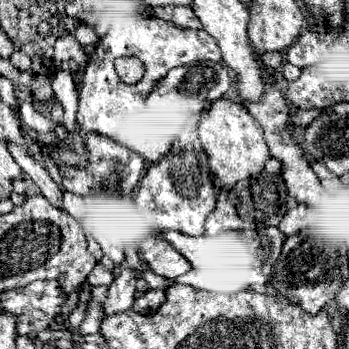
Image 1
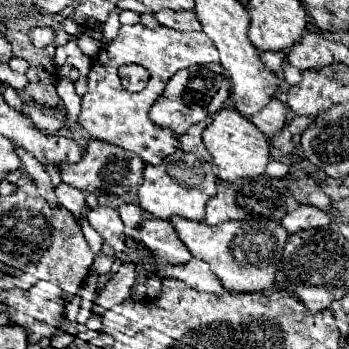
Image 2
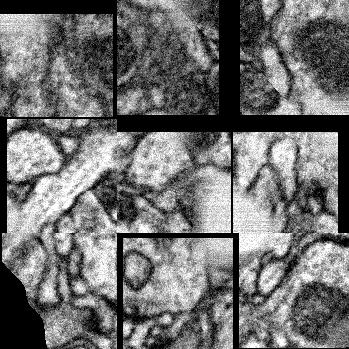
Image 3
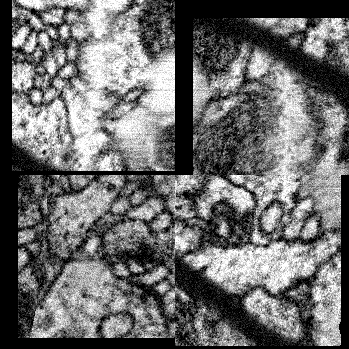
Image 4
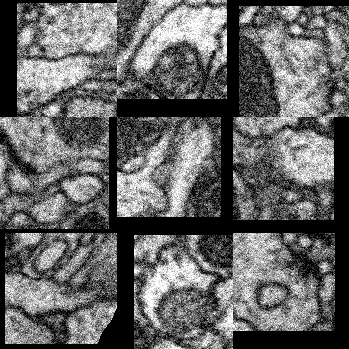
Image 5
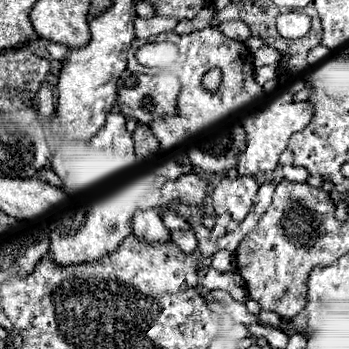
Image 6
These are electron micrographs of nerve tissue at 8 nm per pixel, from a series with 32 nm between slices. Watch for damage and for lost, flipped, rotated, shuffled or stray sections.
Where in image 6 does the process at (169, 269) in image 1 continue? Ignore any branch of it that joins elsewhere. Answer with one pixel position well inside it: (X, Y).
(189, 190)

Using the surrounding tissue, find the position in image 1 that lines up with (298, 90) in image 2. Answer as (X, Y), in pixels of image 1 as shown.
(299, 86)

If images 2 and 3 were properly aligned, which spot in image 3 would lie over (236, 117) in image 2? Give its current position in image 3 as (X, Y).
(131, 168)

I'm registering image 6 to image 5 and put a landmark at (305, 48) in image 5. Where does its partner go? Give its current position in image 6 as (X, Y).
(206, 328)

